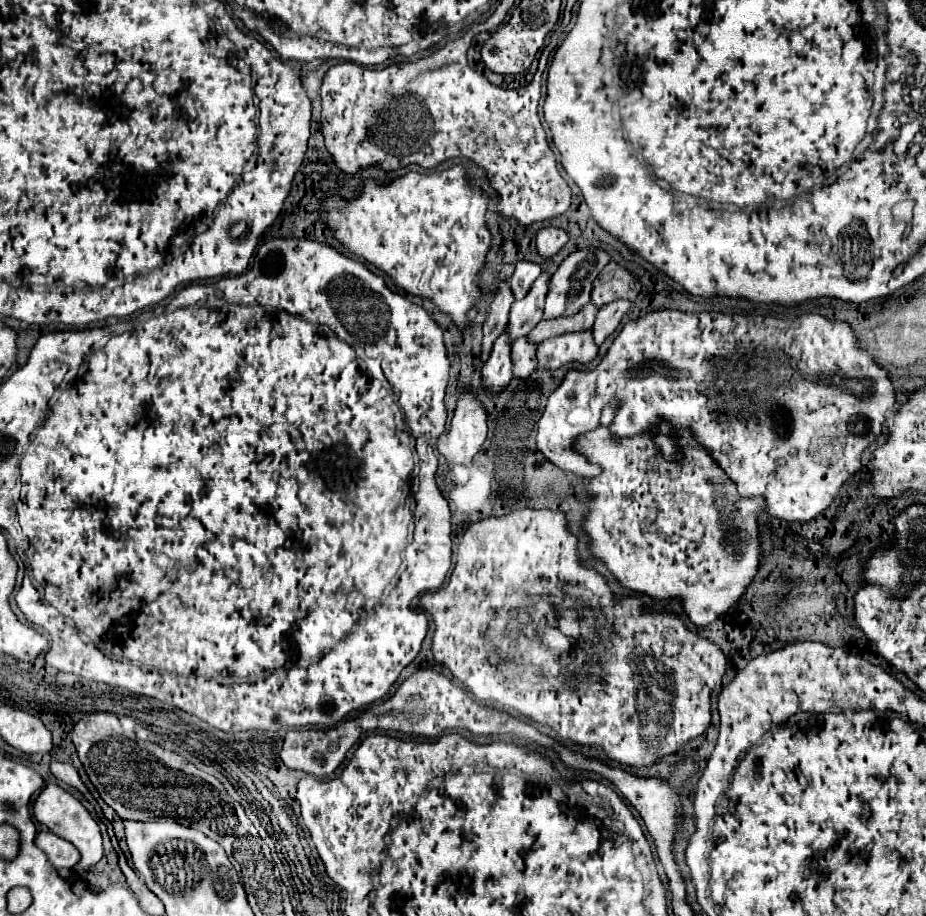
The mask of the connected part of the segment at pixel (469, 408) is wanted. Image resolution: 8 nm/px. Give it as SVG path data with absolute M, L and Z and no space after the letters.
M469 390L461 392L457 402L451 428L445 436L439 438L437 450L445 460L453 464L471 466L473 456L479 452L487 436L487 414L485 408L475 400L475 394Z

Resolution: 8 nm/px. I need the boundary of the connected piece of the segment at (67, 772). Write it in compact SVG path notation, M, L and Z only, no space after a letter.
M51 762L51 774L57 778L57 780L61 780L61 782L65 782L65 784L69 784L71 788L75 788L75 790L79 790L89 802L93 802L93 798L91 798L91 794L89 794L89 790L87 790L87 786L81 782L81 778L79 778L79 774L77 774L77 770L71 766L71 764L63 764L63 762Z

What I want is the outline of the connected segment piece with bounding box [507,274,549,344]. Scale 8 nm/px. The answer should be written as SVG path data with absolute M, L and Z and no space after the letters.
M541 274L531 290L527 292L527 296L523 300L517 300L513 306L511 306L511 312L509 312L509 344L513 344L515 340L527 336L535 326L537 322L541 320L541 308L545 304L545 292L549 288L549 276L547 274Z

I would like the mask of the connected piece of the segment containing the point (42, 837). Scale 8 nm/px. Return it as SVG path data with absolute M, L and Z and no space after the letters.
M45 830L37 834L37 846L47 854L49 862L57 870L61 870L61 868L71 870L81 858L79 850L73 844L69 844L67 840L61 840L59 836L55 836L51 832L45 832Z

